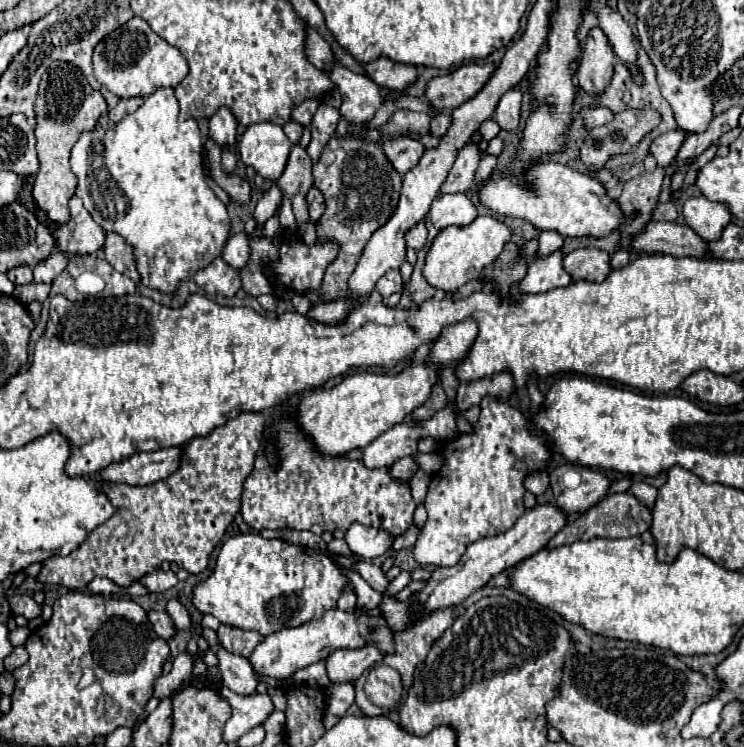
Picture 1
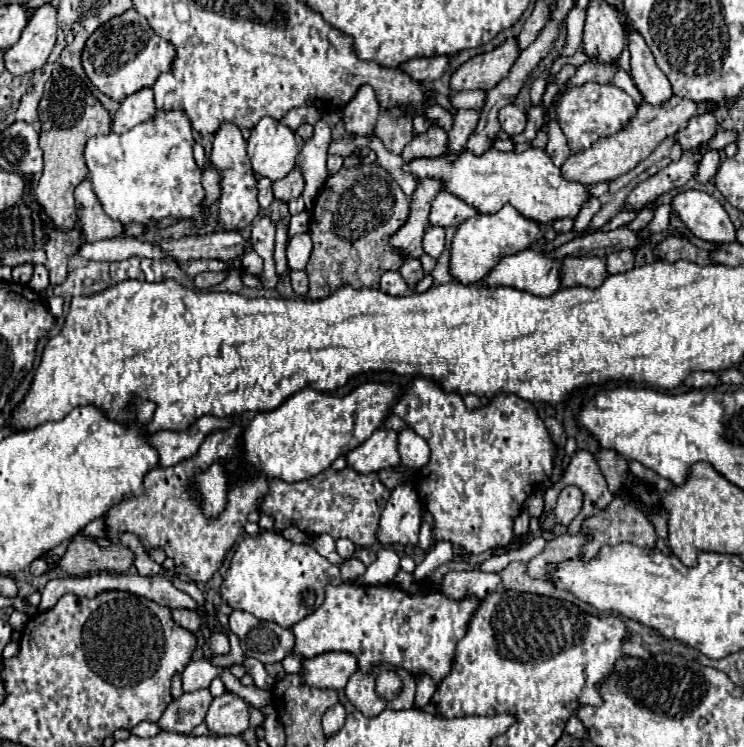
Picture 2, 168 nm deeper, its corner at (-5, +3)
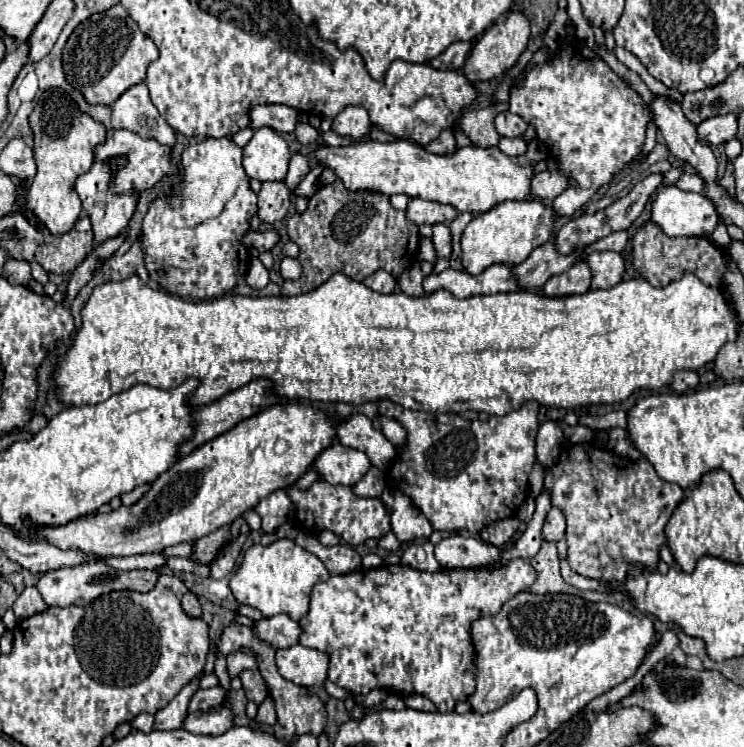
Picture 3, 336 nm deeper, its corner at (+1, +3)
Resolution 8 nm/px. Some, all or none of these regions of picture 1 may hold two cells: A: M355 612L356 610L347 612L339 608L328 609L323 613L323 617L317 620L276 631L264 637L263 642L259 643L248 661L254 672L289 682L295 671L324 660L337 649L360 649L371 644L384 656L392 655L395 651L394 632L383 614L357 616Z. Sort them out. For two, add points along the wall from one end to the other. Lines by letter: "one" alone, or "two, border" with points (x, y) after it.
A: one

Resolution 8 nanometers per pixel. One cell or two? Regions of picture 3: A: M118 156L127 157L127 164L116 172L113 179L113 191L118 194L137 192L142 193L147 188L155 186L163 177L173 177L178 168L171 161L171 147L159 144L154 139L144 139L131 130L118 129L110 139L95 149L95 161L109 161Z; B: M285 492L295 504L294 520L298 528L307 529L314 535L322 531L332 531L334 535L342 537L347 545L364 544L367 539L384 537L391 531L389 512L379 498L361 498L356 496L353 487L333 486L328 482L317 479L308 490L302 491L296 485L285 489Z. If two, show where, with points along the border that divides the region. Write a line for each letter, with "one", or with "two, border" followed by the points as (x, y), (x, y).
A: one
B: one

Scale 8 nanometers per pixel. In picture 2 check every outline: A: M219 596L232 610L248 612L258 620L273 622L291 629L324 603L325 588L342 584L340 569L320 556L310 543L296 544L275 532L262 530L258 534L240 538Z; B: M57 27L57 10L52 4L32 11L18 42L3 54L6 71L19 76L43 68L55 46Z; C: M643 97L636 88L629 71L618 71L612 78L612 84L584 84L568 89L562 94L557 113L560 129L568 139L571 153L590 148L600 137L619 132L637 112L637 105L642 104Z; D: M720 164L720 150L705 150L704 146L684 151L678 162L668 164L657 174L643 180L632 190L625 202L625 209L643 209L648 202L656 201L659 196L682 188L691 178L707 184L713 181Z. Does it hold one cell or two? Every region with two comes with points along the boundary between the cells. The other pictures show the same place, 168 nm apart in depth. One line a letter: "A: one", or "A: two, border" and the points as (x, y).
A: one
B: one
C: two, border (611, 84), (623, 89), (637, 104)
D: two, border (705, 150), (697, 165), (695, 177)

